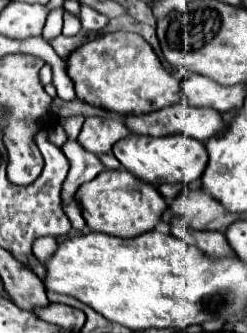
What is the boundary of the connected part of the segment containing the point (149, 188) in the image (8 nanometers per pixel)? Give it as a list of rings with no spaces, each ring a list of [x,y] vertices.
[[[102,171],[96,179],[84,183],[76,191],[76,199],[80,201],[82,215],[92,231],[100,231],[114,237],[136,237],[140,233],[152,231],[166,211],[166,201],[158,193],[158,189],[142,179],[136,179],[130,171]]]

